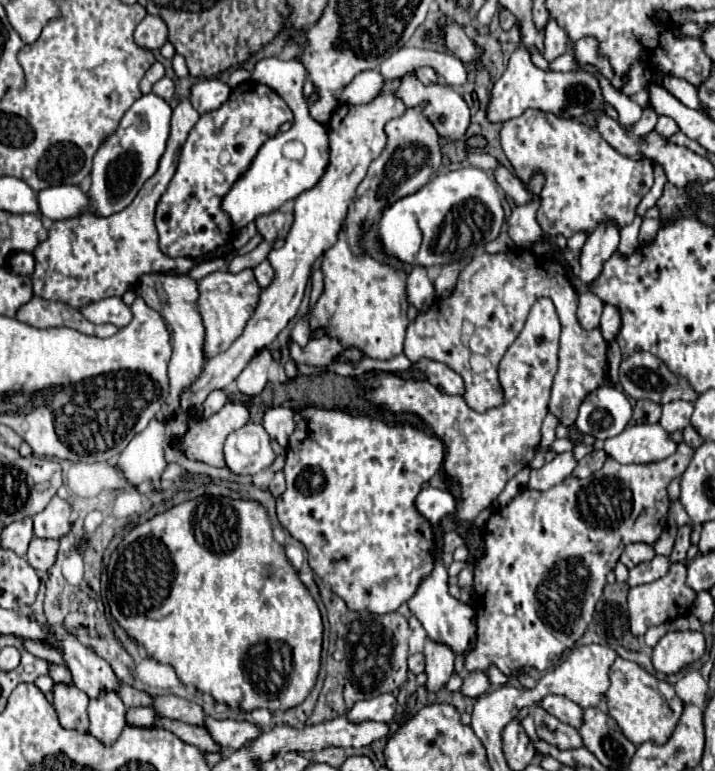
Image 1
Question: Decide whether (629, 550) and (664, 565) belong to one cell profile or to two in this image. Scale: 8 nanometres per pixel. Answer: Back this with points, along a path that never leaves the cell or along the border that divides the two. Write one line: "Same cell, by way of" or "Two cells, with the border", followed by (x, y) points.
Two cells, with the border (629, 570), (632, 569), (632, 567), (639, 565), (640, 563), (652, 561), (652, 559), (654, 559), (654, 557), (657, 555)

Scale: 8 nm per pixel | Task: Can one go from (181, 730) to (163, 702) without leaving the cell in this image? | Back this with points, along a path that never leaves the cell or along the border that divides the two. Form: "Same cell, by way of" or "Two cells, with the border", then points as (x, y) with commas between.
Two cells, with the border (159, 716), (167, 717), (168, 719), (183, 721), (184, 723), (190, 724), (191, 726), (205, 727)

